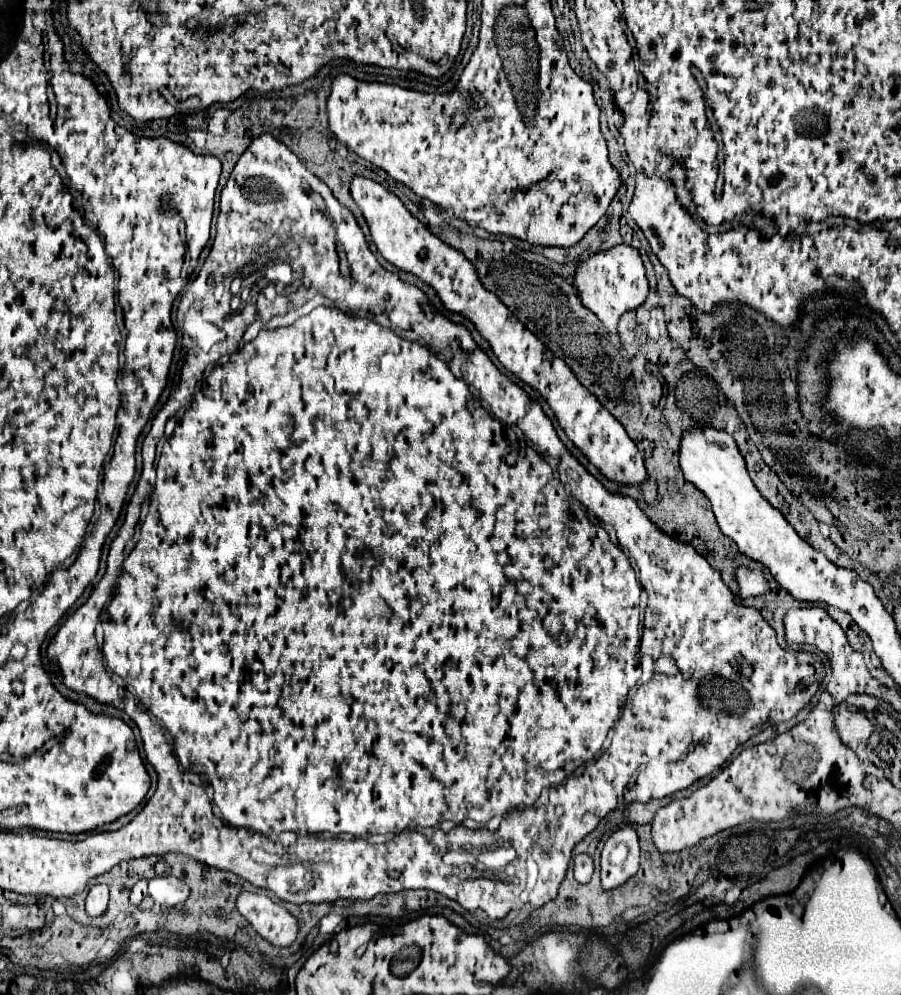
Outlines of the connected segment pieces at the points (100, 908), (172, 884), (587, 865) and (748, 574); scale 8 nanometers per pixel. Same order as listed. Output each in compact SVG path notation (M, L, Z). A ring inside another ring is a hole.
M102 883L92 885L86 895L86 913L90 917L100 917L104 915L106 907L108 907L108 887Z
M172 875L150 879L148 891L150 891L150 897L158 905L164 905L164 907L174 907L174 905L186 901L186 897L190 895L190 887Z
M576 855L572 865L574 865L574 879L578 883L588 883L592 877L592 869L594 869L590 855Z
M746 567L738 569L738 585L740 585L740 593L738 597L756 597L762 595L764 591L764 577L758 571L750 571Z

